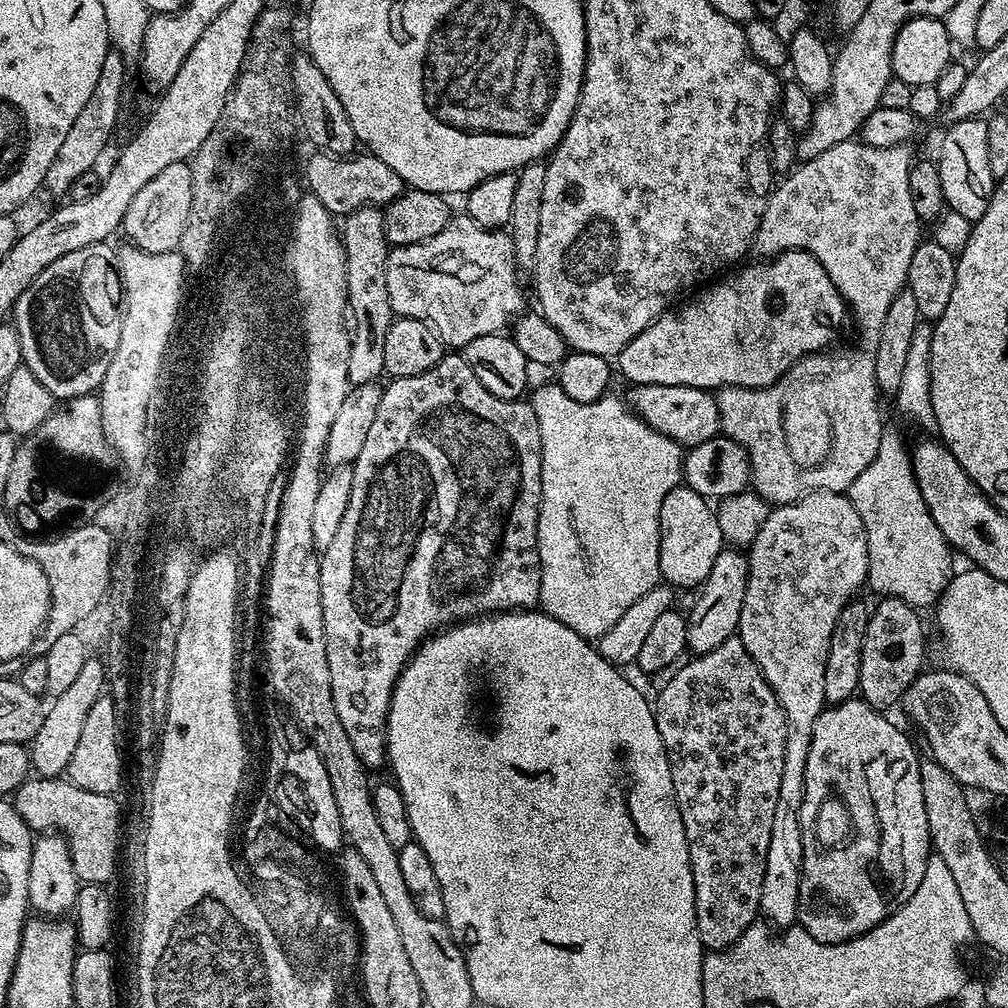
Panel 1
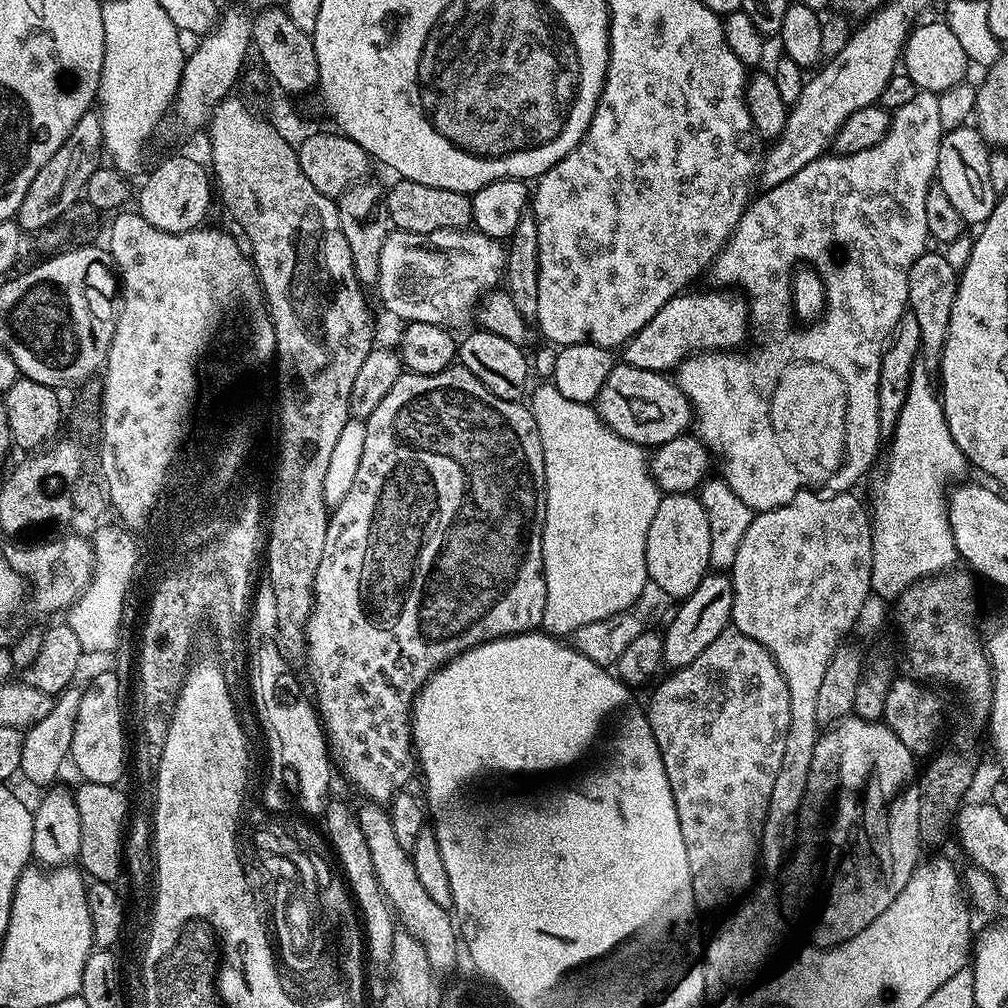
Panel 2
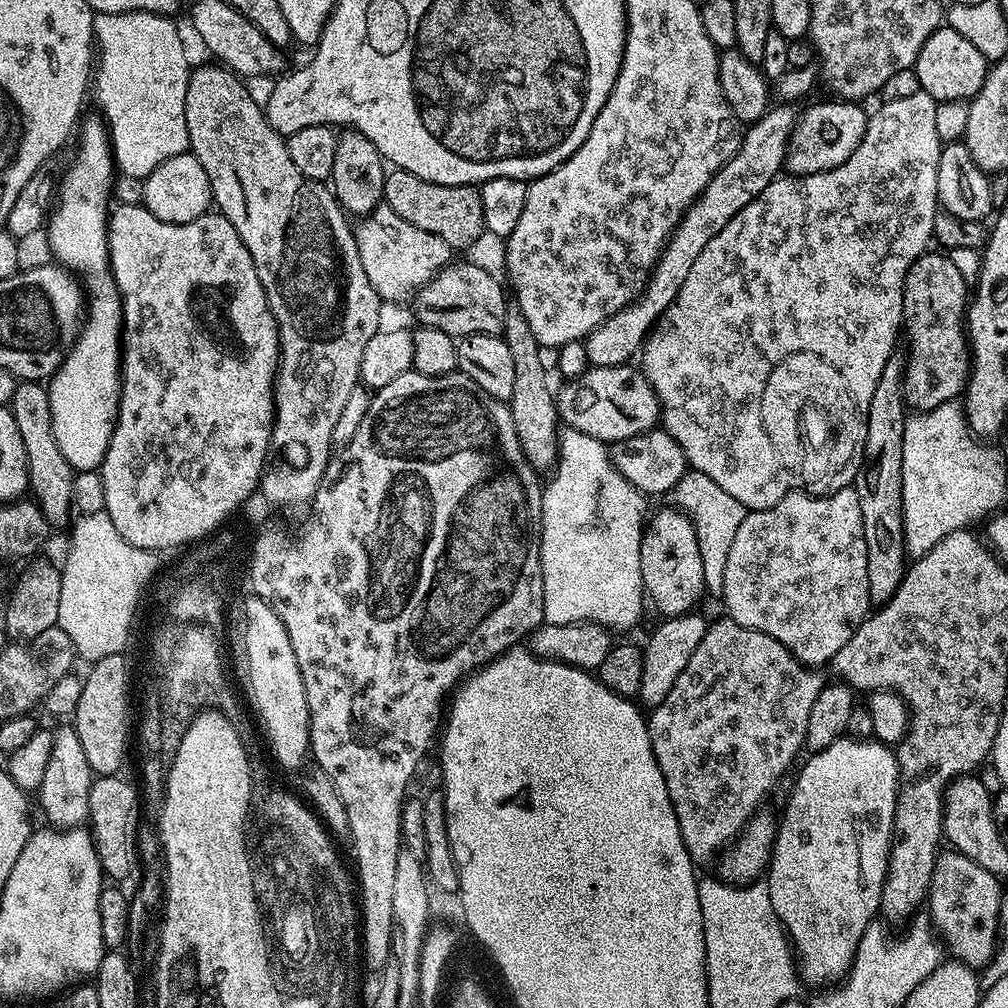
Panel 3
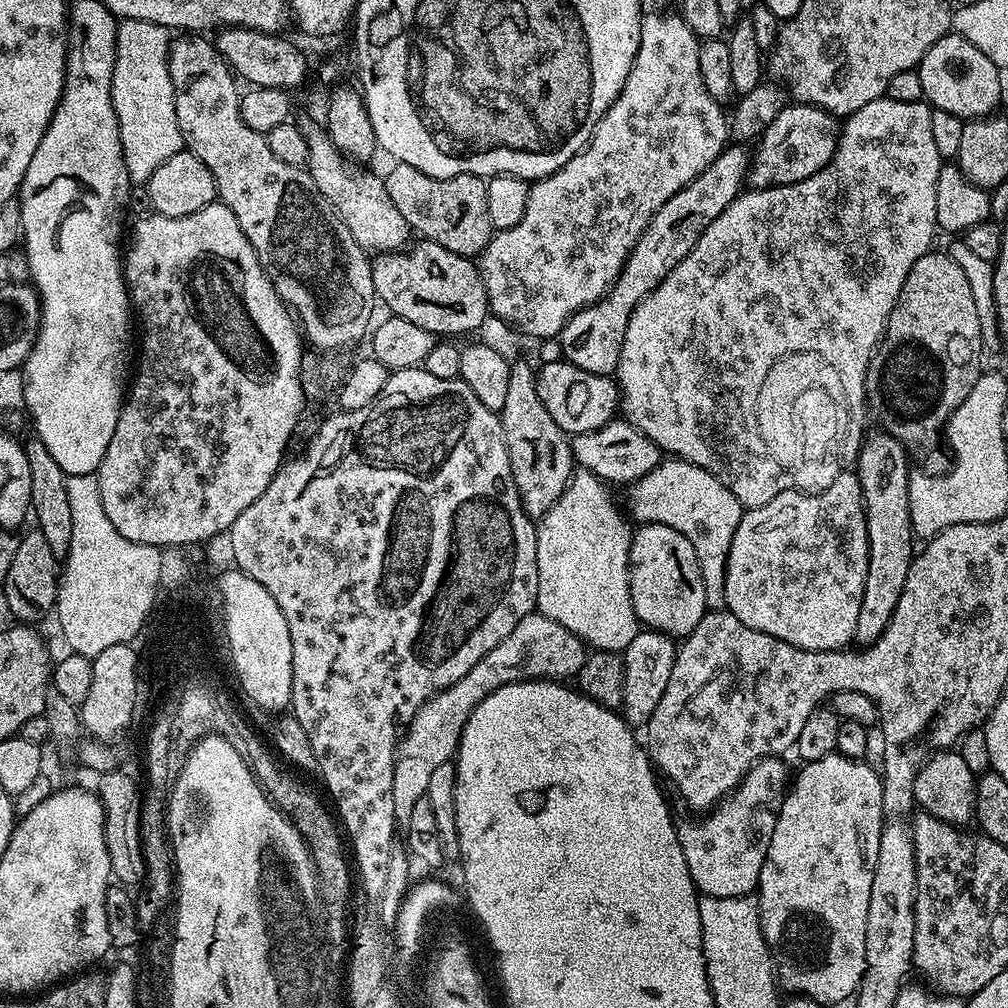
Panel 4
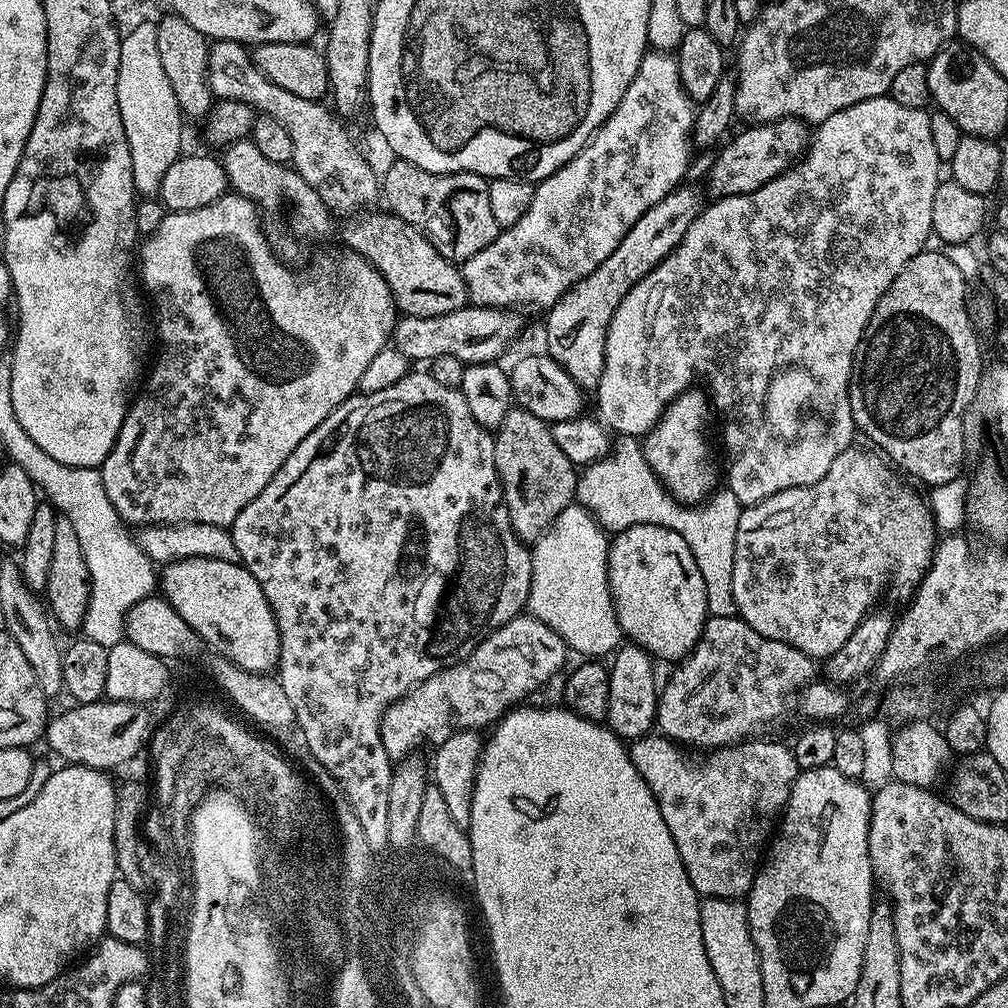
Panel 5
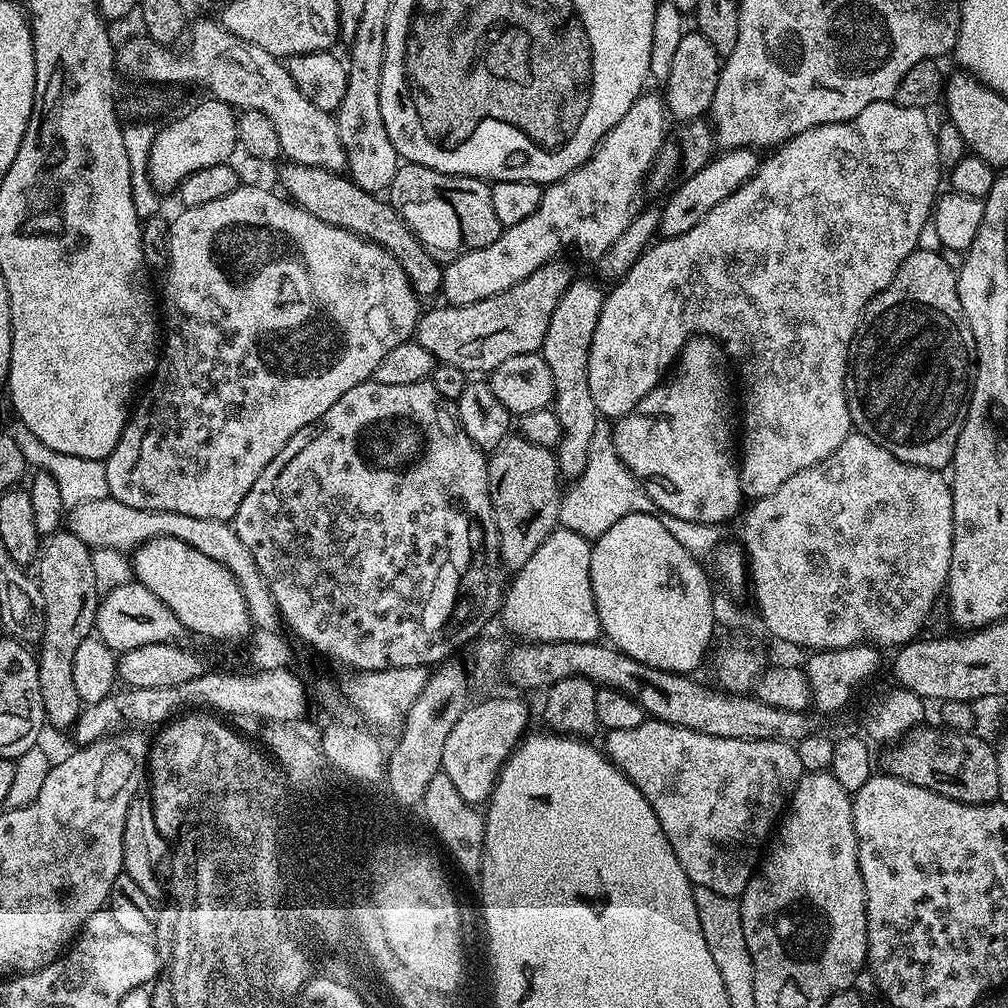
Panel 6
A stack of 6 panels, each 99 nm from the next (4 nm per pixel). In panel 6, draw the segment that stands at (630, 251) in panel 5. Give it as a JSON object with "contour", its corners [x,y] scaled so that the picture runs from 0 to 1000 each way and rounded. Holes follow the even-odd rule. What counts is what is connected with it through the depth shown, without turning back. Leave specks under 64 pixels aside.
{"contour":[[[568,277],[562,292],[558,292],[554,304],[550,304],[550,312],[546,315],[546,323],[540,336],[538,352],[546,363],[546,371],[550,371],[550,408],[558,430],[550,447],[557,469],[561,473],[564,472],[563,474],[573,473],[577,466],[581,466],[581,450],[585,435],[589,435],[591,426],[593,410],[589,395],[585,395],[583,348],[589,335],[589,327],[593,323],[593,312],[599,303],[600,293],[600,287],[595,287],[589,279]]]}

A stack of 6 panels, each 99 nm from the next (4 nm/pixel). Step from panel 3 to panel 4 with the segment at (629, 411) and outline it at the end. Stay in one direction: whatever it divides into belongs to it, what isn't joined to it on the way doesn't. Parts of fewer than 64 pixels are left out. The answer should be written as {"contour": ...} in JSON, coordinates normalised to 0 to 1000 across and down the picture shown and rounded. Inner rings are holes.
{"contour":[[[557,355],[535,362],[532,382],[538,403],[546,407],[546,415],[550,415],[550,419],[554,419],[554,423],[562,431],[593,427],[612,412],[615,390],[607,373],[590,373]]]}

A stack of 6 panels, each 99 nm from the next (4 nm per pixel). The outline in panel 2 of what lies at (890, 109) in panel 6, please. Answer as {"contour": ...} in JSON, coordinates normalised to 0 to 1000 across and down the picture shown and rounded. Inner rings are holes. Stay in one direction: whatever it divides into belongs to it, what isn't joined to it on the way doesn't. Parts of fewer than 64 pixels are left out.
{"contour":[[[910,89],[910,90],[909,90],[909,92],[908,92],[908,93],[907,93],[907,97],[903,97],[903,101],[899,101],[899,105],[895,105],[895,106],[894,106],[894,107],[891,107],[891,108],[888,108],[888,110],[886,110],[886,111],[885,111],[885,112],[884,112],[884,117],[885,117],[885,120],[884,120],[884,121],[883,121],[883,125],[882,125],[882,126],[881,126],[881,132],[880,132],[880,133],[879,133],[879,137],[875,137],[875,141],[871,141],[871,145],[863,145],[863,149],[851,149],[851,150],[850,150],[850,151],[848,151],[848,152],[847,152],[847,153],[816,153],[816,154],[814,154],[814,155],[813,155],[813,156],[812,156],[812,157],[811,157],[811,159],[808,159],[808,160],[806,160],[806,161],[804,161],[804,163],[803,163],[803,164],[801,164],[801,165],[800,165],[800,166],[799,166],[799,167],[798,167],[798,168],[796,168],[796,169],[793,169],[793,171],[791,171],[791,172],[790,172],[790,173],[788,173],[788,175],[787,175],[787,176],[786,176],[786,177],[781,177],[781,179],[780,179],[780,181],[776,181],[776,182],[775,182],[775,183],[773,183],[773,184],[772,184],[772,185],[768,185],[768,186],[767,186],[767,187],[764,187],[764,188],[761,188],[761,188],[758,188],[758,189],[755,189],[755,190],[754,190],[754,191],[753,191],[753,192],[754,192],[754,193],[755,193],[755,194],[754,194],[754,195],[752,195],[752,196],[751,196],[751,198],[750,198],[750,195],[749,195],[749,197],[747,197],[747,198],[746,198],[746,199],[745,199],[745,201],[743,201],[743,204],[742,204],[742,207],[741,207],[741,208],[740,208],[740,209],[738,209],[738,215],[737,215],[737,216],[735,216],[735,218],[734,218],[734,219],[733,219],[733,220],[732,220],[732,224],[731,224],[731,225],[730,225],[730,227],[729,227],[729,228],[728,228],[728,232],[727,232],[727,233],[726,233],[726,234],[725,234],[725,236],[724,236],[724,237],[723,237],[723,238],[722,238],[722,239],[720,239],[720,241],[718,241],[718,246],[717,246],[717,247],[716,247],[716,249],[715,249],[715,250],[713,250],[713,252],[711,252],[711,253],[710,253],[710,257],[709,257],[709,258],[707,258],[707,259],[706,259],[706,264],[705,264],[705,267],[704,267],[704,273],[706,273],[706,274],[707,274],[707,276],[708,276],[708,277],[710,277],[710,278],[711,278],[711,280],[712,280],[712,281],[714,281],[714,282],[711,282],[711,283],[714,283],[714,284],[729,284],[729,285],[730,285],[730,286],[731,286],[731,287],[733,287],[733,289],[734,289],[734,290],[735,290],[735,291],[737,291],[737,293],[738,293],[738,294],[739,294],[739,295],[740,295],[740,297],[741,297],[741,300],[742,300],[742,308],[743,308],[743,311],[744,311],[744,321],[745,321],[745,324],[746,324],[746,325],[747,325],[747,326],[748,326],[748,337],[749,337],[749,333],[750,333],[750,337],[751,337],[751,339],[752,339],[752,340],[754,340],[754,342],[752,342],[752,343],[751,343],[751,345],[746,345],[746,346],[744,346],[744,347],[743,347],[743,349],[742,349],[742,353],[741,353],[741,351],[740,351],[740,350],[738,350],[738,347],[719,347],[719,348],[717,348],[717,349],[691,349],[691,350],[689,350],[689,351],[688,351],[688,352],[685,352],[685,353],[683,353],[683,354],[681,354],[681,356],[679,356],[679,358],[678,358],[678,359],[676,359],[676,361],[674,361],[674,363],[673,363],[673,364],[672,364],[672,365],[671,365],[671,366],[670,366],[670,369],[669,369],[669,376],[670,376],[670,379],[671,379],[671,382],[672,382],[672,383],[673,383],[673,384],[675,384],[675,386],[676,386],[676,387],[677,387],[677,391],[681,391],[681,395],[682,395],[682,396],[683,396],[683,398],[685,398],[685,400],[687,400],[687,412],[688,412],[688,414],[688,414],[688,429],[689,429],[689,432],[690,432],[690,433],[691,433],[691,434],[692,434],[692,436],[694,436],[694,437],[695,437],[695,438],[696,438],[696,439],[698,439],[698,442],[699,442],[699,444],[701,444],[701,445],[702,445],[702,447],[703,447],[703,449],[706,449],[706,450],[709,450],[709,451],[710,451],[710,448],[711,448],[711,450],[712,450],[712,451],[714,451],[714,452],[715,452],[715,454],[716,454],[716,455],[718,455],[718,468],[716,468],[716,472],[717,472],[717,475],[719,475],[719,476],[721,476],[721,478],[722,478],[722,481],[723,481],[723,482],[724,482],[724,486],[728,486],[728,490],[732,490],[732,494],[736,494],[736,498],[740,498],[740,502],[744,502],[744,503],[745,503],[745,504],[746,504],[746,506],[747,506],[747,509],[751,509],[751,508],[762,508],[762,507],[764,507],[764,505],[765,505],[765,504],[775,504],[775,503],[776,503],[776,502],[777,502],[777,501],[778,501],[778,500],[782,500],[782,499],[784,499],[784,497],[785,497],[785,496],[787,496],[787,494],[789,494],[789,493],[790,493],[790,492],[791,492],[791,490],[792,490],[792,489],[793,489],[793,488],[795,488],[795,486],[796,486],[796,485],[795,485],[795,484],[794,484],[794,464],[792,464],[792,462],[794,462],[794,433],[798,433],[798,425],[796,425],[796,427],[794,427],[794,423],[792,423],[792,421],[790,421],[790,415],[792,415],[792,413],[794,413],[794,411],[798,411],[798,413],[800,413],[800,409],[798,409],[798,407],[794,407],[794,405],[796,405],[796,393],[794,393],[794,387],[792,387],[792,385],[794,385],[794,383],[802,383],[802,377],[804,377],[804,375],[808,375],[808,373],[813,373],[813,369],[804,369],[804,365],[808,365],[808,367],[815,367],[815,361],[823,361],[823,363],[827,363],[827,365],[831,365],[831,367],[835,367],[835,371],[837,371],[837,373],[839,373],[839,377],[841,377],[841,381],[843,381],[843,383],[849,383],[849,405],[851,405],[851,411],[853,411],[853,413],[855,413],[855,411],[859,411],[859,413],[871,413],[871,367],[872,367],[872,366],[873,366],[873,364],[874,364],[874,363],[875,363],[875,355],[876,355],[876,354],[877,354],[877,347],[878,347],[878,344],[879,344],[879,342],[880,342],[880,340],[881,340],[881,338],[882,338],[882,336],[883,336],[883,334],[884,334],[884,332],[885,332],[885,330],[886,330],[886,329],[888,329],[888,328],[889,328],[889,321],[890,321],[890,319],[891,319],[891,318],[892,318],[892,317],[893,317],[893,316],[894,316],[894,315],[895,315],[895,312],[896,312],[896,311],[897,311],[897,309],[899,309],[899,307],[900,307],[900,306],[901,306],[901,273],[902,273],[902,272],[903,272],[903,264],[907,264],[907,260],[908,260],[908,259],[909,259],[909,258],[910,258],[910,256],[911,256],[911,255],[913,255],[913,253],[915,253],[915,252],[916,252],[916,250],[918,250],[918,249],[919,249],[919,247],[920,247],[920,246],[921,246],[921,245],[922,245],[922,242],[923,242],[923,235],[922,235],[922,232],[921,232],[921,228],[920,228],[920,222],[919,222],[919,194],[920,194],[920,190],[921,190],[921,188],[922,188],[922,187],[924,187],[924,186],[925,186],[925,185],[926,185],[926,183],[927,183],[927,180],[928,180],[928,178],[929,178],[929,166],[930,166],[930,165],[931,165],[931,145],[932,145],[932,144],[933,144],[933,139],[934,139],[934,138],[935,138],[935,137],[936,137],[936,135],[937,135],[937,133],[938,133],[938,130],[938,130],[938,129],[938,129],[938,128],[937,128],[937,126],[936,126],[936,125],[935,125],[935,120],[934,120],[934,117],[933,117],[933,115],[932,115],[932,113],[931,113],[931,94],[930,94],[930,92],[928,92],[928,91],[918,91],[918,90],[916,90],[916,89]],[[795,260],[797,260],[797,261],[798,261],[798,262],[799,262],[799,263],[802,263],[802,264],[805,264],[805,265],[807,265],[807,266],[809,266],[809,268],[810,268],[810,270],[811,270],[811,271],[812,271],[812,273],[813,273],[813,274],[813,274],[813,275],[814,275],[814,276],[815,276],[815,280],[816,280],[816,281],[817,281],[817,310],[816,310],[816,312],[814,312],[814,313],[813,313],[813,315],[813,315],[813,317],[808,317],[808,318],[805,318],[805,320],[803,320],[803,321],[802,321],[802,322],[801,322],[801,323],[794,323],[794,324],[798,324],[798,325],[789,325],[789,323],[788,323],[788,322],[786,322],[786,317],[787,317],[787,318],[788,318],[788,305],[787,305],[787,301],[786,301],[786,275],[787,275],[787,273],[788,273],[788,267],[789,267],[789,266],[790,266],[790,265],[791,265],[791,263],[793,263],[793,262],[794,262],[794,261],[795,261]]]}

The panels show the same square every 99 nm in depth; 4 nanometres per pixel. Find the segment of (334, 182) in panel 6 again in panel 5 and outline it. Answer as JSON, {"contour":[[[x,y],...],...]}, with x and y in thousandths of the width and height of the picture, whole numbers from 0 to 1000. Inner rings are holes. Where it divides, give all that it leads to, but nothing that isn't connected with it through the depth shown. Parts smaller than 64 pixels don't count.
{"contour":[[[380,209],[358,213],[358,218],[345,230],[344,245],[363,256],[377,269],[379,276],[383,276],[389,285],[394,307],[402,313],[427,315],[461,305],[465,296],[459,269],[449,259],[435,252],[421,231],[389,213],[388,209]]]}

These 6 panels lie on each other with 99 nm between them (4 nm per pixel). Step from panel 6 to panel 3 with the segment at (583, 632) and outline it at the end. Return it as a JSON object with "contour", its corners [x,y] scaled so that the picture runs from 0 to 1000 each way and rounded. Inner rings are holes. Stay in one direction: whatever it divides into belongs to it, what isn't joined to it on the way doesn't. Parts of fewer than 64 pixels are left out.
{"contour":[[[561,424],[554,433],[548,477],[539,481],[536,515],[536,557],[540,582],[540,614],[545,619],[595,619],[601,624],[627,623],[641,603],[637,577],[637,534],[641,507],[639,489],[621,478],[607,460],[599,438]]]}

